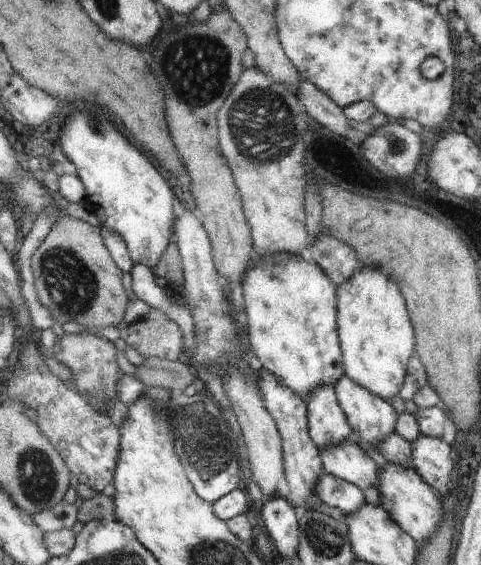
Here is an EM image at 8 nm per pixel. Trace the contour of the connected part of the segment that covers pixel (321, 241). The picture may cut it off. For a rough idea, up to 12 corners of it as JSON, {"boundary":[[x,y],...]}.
{"boundary":[[311,239],[314,263],[336,287],[364,267],[348,245]]}

